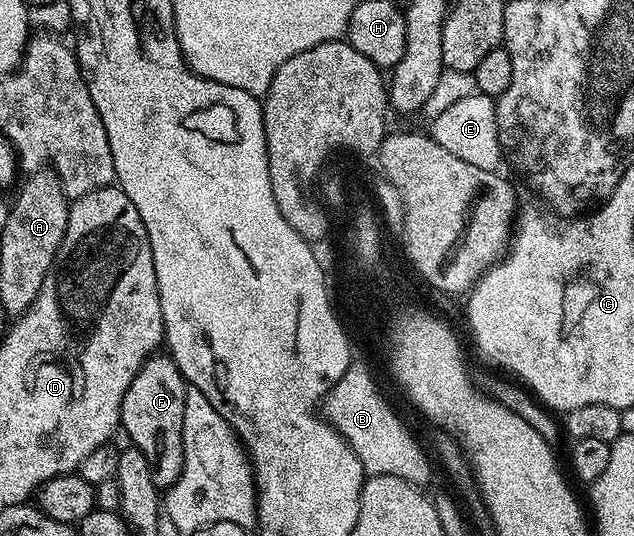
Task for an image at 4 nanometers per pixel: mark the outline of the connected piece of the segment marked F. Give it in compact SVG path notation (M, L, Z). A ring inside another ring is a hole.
M159 352L142 365L140 372L136 372L122 401L121 429L123 431L126 429L126 434L130 437L129 445L146 454L148 464L152 468L152 480L160 488L169 488L172 484L176 484L184 468L184 400L187 389L187 380L173 358L169 353Z

